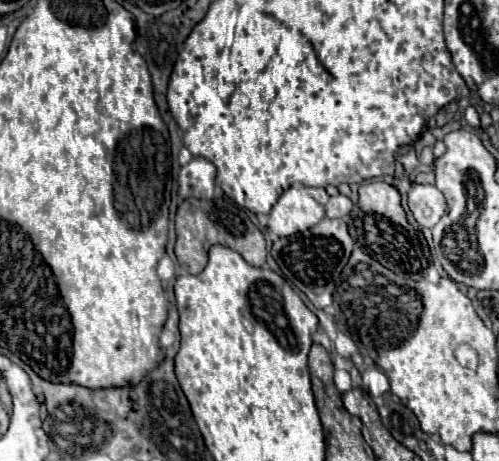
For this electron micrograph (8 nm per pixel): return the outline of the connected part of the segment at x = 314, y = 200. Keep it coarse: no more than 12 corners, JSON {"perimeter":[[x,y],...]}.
{"perimeter":[[290,186],[268,214],[288,237],[324,218],[324,188]]}

